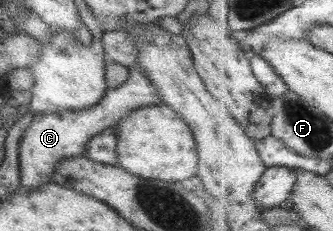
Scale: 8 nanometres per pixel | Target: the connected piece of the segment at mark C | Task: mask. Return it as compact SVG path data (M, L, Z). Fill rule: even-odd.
M139 66L129 67L127 79L119 87L106 88L101 99L91 107L79 111L56 111L34 116L25 128L18 147L18 166L20 187L37 189L44 183L52 181L55 168L60 161L69 157L84 157L86 145L93 135L103 129L115 126L137 107L155 105L161 102L157 90Z

